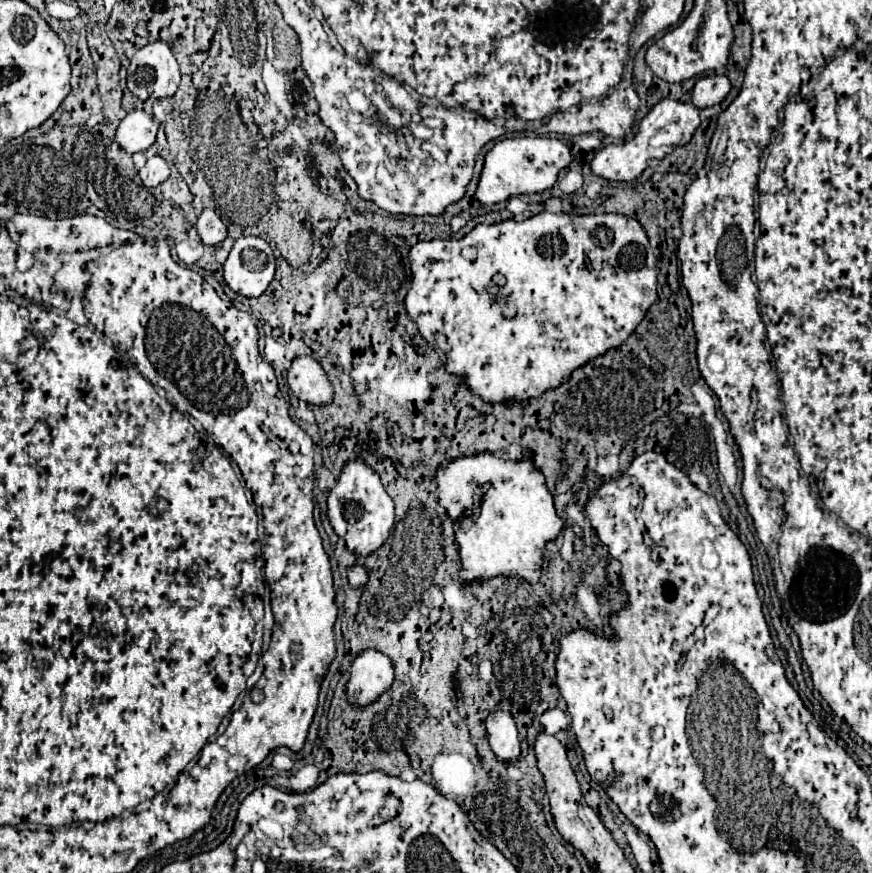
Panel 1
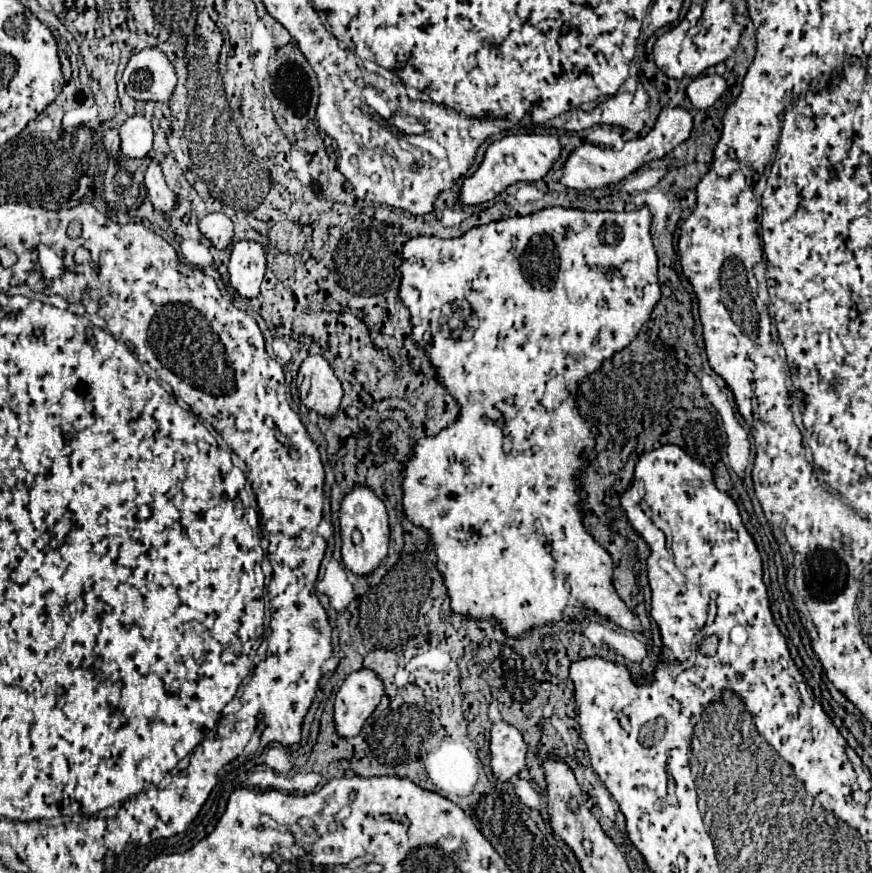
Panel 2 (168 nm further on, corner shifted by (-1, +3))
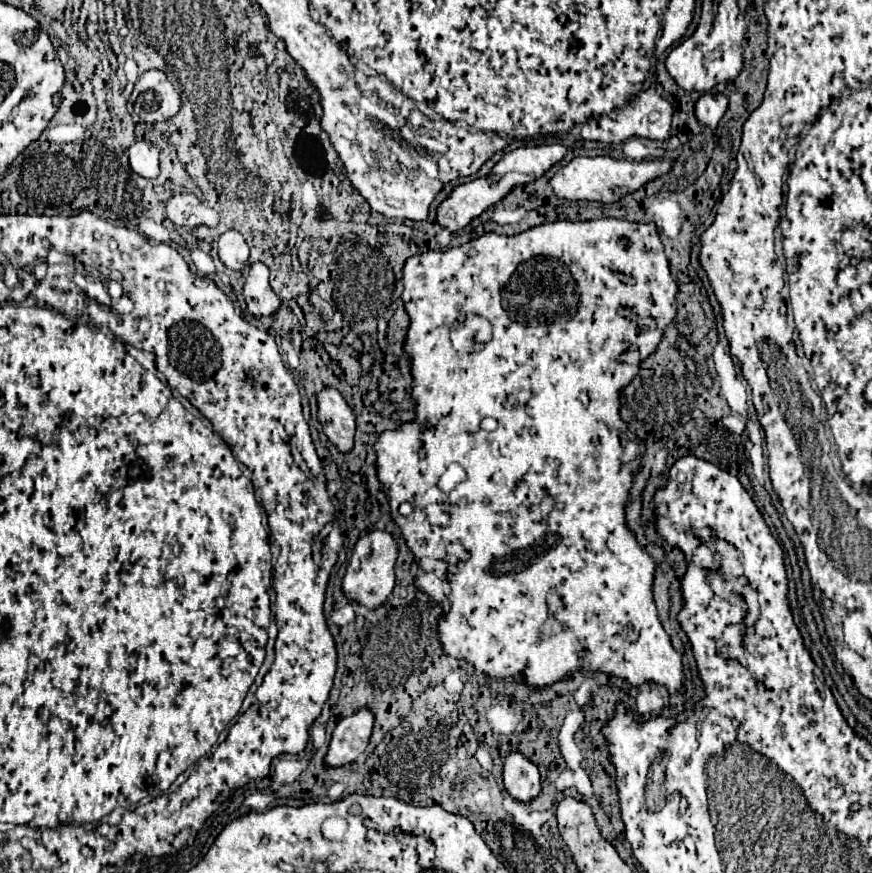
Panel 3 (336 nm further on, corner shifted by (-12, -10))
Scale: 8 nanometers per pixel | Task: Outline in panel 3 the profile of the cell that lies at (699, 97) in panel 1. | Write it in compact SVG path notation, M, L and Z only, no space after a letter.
M702 94L696 102L696 118L708 128L716 128L728 108L728 98L724 94Z

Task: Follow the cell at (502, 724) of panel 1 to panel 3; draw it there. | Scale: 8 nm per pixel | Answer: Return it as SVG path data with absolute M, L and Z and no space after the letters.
M512 752L504 760L504 788L512 798L532 802L540 794L538 768L520 752Z

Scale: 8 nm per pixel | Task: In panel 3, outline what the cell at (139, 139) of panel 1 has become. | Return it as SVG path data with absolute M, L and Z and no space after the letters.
M134 142L128 150L130 154L130 168L140 174L142 178L156 178L158 176L158 150L150 142Z

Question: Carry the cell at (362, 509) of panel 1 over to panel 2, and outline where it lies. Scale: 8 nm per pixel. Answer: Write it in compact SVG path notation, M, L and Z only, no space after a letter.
M355 485L341 501L339 523L343 539L343 563L355 575L369 575L383 561L389 547L389 519L383 501L375 495L373 489L365 485Z

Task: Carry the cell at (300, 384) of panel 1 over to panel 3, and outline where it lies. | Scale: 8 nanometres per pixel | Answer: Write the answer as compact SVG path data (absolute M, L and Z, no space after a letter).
M324 388L318 394L318 420L328 440L340 450L350 452L354 448L354 412L344 402L338 390Z

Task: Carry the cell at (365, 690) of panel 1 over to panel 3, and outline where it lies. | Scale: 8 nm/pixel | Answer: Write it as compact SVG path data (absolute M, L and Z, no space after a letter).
M360 710L348 718L342 718L332 732L330 746L324 756L324 766L338 768L356 762L368 746L372 724L374 718L370 710Z

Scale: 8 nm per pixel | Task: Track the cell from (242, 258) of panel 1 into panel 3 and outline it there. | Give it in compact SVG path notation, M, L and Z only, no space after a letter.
M256 262L250 266L250 274L244 284L244 296L248 310L256 316L272 316L280 310L280 298L278 294L270 288L268 282L268 266L262 262Z

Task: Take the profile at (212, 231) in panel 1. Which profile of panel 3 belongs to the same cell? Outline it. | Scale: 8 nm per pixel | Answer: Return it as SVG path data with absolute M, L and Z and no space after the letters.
M228 230L218 240L218 254L228 270L242 270L248 262L248 244L236 230Z

